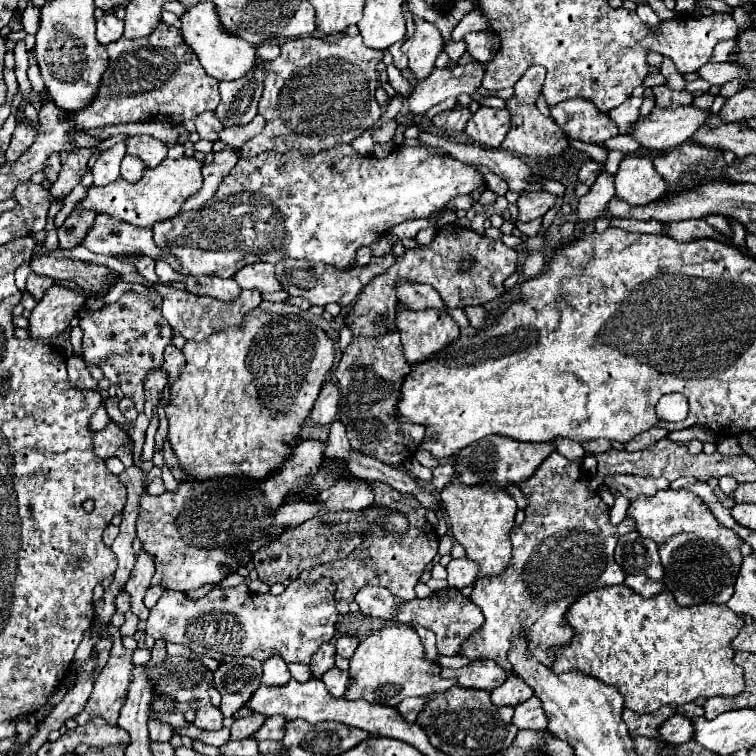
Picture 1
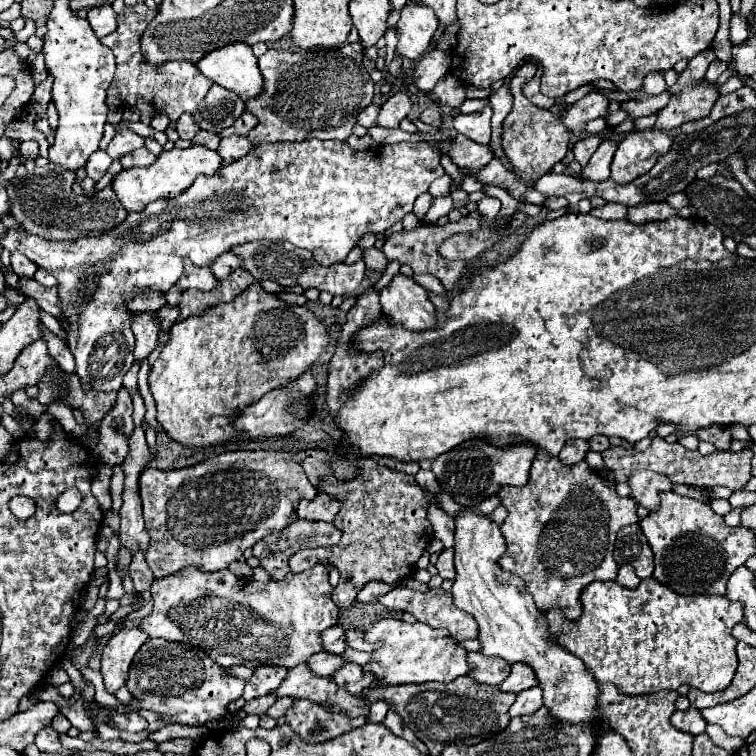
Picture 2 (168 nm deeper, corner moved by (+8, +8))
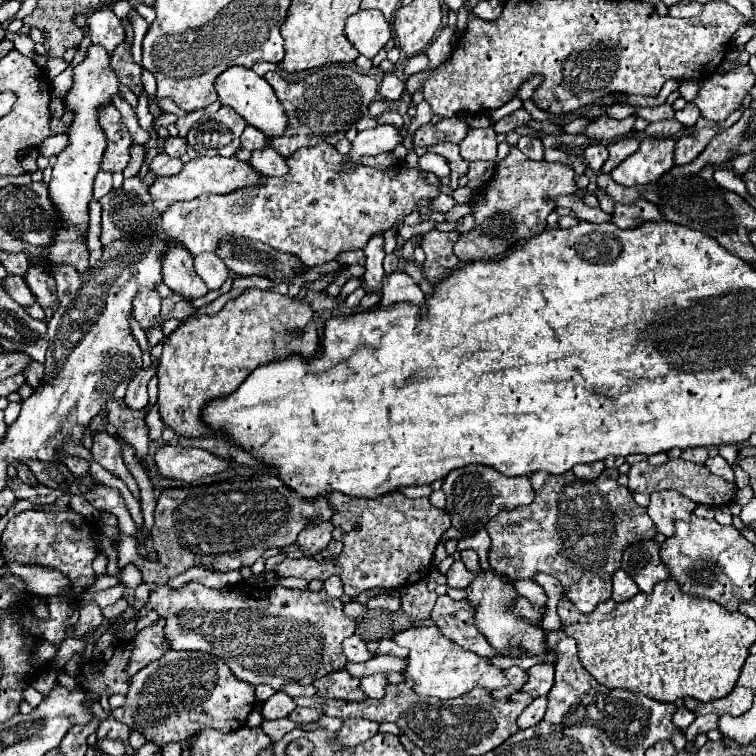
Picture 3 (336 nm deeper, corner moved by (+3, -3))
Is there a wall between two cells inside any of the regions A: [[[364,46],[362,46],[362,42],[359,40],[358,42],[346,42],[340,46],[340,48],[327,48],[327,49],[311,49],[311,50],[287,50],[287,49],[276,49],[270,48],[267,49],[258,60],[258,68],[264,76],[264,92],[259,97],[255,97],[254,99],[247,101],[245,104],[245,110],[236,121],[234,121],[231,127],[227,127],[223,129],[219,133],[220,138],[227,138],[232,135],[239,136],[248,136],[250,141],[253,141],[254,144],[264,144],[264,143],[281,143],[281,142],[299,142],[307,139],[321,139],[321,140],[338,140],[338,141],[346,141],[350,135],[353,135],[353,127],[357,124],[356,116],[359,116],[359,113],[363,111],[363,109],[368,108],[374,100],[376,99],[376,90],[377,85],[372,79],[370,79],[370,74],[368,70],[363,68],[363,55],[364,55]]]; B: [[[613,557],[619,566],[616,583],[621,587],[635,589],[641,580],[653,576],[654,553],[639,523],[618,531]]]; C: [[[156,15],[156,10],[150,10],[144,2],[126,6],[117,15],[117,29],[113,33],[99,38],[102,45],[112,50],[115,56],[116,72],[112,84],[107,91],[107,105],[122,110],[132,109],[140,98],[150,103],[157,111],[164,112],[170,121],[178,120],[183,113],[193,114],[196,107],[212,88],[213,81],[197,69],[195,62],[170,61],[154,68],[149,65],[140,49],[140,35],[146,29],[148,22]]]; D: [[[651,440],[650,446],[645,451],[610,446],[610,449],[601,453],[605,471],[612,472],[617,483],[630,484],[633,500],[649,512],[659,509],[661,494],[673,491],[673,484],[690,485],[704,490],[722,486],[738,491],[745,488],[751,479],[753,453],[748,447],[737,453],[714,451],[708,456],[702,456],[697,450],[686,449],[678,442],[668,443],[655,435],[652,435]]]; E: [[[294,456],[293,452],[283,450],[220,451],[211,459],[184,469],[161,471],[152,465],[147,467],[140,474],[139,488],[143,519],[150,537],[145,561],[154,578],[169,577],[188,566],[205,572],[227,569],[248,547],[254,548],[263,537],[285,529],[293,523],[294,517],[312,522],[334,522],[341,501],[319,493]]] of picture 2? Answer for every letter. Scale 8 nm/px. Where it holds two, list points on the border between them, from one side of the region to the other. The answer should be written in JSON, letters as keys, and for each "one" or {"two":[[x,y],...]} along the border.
{"A":{"two":[[245,110],[247,109],[257,119],[248,135]]},"B":{"two":[[619,566],[623,563],[628,563],[635,574],[641,579]]},"C":"one","D":{"two":[[627,482],[628,478],[636,470],[648,469],[663,473],[672,484]]},"E":{"two":[[318,492],[314,498],[303,499],[296,506],[296,516]]}}

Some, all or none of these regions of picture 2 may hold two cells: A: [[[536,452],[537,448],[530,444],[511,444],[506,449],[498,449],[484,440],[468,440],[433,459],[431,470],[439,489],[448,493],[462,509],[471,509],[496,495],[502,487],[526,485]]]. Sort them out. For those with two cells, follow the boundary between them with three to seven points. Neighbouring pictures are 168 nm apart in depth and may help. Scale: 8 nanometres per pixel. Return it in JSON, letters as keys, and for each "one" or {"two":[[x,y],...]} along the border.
{"A":"one"}

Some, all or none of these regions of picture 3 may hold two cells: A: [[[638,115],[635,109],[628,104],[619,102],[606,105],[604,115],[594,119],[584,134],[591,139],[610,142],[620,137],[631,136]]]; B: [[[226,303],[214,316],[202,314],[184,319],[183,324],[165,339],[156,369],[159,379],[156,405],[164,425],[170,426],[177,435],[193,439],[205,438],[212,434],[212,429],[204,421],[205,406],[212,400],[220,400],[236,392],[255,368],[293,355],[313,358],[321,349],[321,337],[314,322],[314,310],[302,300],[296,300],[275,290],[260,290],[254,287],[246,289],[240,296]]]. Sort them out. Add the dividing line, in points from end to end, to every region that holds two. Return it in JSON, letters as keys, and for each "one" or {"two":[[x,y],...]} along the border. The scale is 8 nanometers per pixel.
{"A":{"two":[[604,115],[613,118],[634,115]]},"B":"one"}

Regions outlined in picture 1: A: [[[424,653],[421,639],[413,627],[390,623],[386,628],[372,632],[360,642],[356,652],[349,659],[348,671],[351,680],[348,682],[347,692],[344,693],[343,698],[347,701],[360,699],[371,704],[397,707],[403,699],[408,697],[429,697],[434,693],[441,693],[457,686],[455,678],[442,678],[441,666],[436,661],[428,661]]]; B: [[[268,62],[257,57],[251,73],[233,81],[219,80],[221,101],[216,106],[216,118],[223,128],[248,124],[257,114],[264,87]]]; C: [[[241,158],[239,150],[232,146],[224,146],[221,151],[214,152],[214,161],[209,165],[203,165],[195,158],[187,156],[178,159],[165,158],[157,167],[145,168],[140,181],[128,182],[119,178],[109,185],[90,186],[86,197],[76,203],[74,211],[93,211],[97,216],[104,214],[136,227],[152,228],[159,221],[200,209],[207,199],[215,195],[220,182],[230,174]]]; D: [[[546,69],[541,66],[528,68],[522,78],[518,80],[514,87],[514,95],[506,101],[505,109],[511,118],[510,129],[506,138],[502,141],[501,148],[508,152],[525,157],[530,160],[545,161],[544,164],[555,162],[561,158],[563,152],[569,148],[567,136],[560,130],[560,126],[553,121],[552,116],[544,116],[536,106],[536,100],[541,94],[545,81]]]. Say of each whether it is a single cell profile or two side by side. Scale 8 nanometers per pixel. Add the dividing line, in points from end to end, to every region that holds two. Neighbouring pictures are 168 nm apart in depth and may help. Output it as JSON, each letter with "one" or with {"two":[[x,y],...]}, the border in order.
{"A":"one","B":"one","C":{"two":[[203,165],[200,170],[201,185],[180,206],[177,214]]},"D":"one"}

